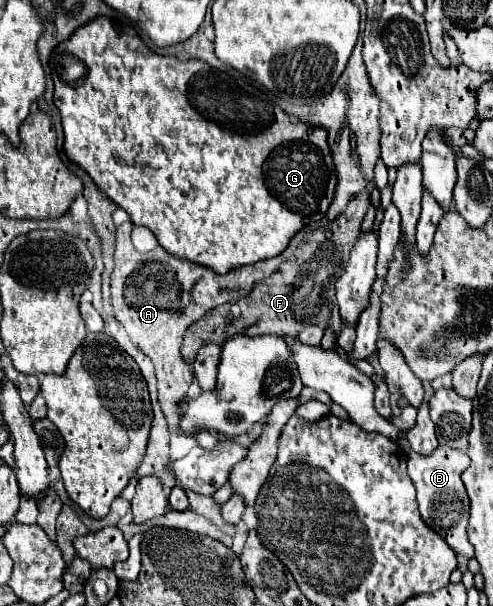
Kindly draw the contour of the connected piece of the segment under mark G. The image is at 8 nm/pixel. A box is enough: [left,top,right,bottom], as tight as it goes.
[50,17,336,275]

